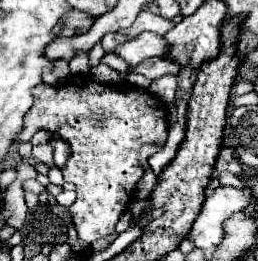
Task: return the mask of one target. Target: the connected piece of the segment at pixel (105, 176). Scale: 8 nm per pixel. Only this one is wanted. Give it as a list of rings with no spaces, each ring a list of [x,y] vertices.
[[[74,75],[70,81],[58,87],[40,83],[32,89],[32,95],[34,95],[34,105],[26,113],[24,129],[16,135],[16,141],[30,141],[38,129],[46,129],[50,133],[58,133],[70,145],[70,155],[66,159],[66,165],[62,167],[64,181],[74,183],[78,193],[74,205],[70,207],[70,213],[80,241],[92,245],[96,239],[114,233],[114,227],[122,211],[126,211],[126,207],[132,201],[136,183],[144,173],[144,169],[138,163],[140,147],[144,143],[160,143],[160,145],[166,143],[168,137],[166,105],[158,101],[154,95],[150,95],[146,89],[136,89],[136,87],[114,89],[114,85],[104,85],[96,81],[86,81],[82,85],[80,75]]]

